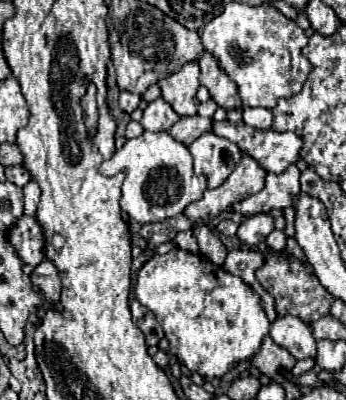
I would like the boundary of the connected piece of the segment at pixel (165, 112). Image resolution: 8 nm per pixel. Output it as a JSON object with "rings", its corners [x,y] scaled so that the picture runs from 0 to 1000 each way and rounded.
{"rings":[[[457,245],[428,260],[405,310],[416,315],[416,325],[468,330],[468,325],[491,325],[514,300],[520,290],[497,275],[497,265],[474,245]]]}

